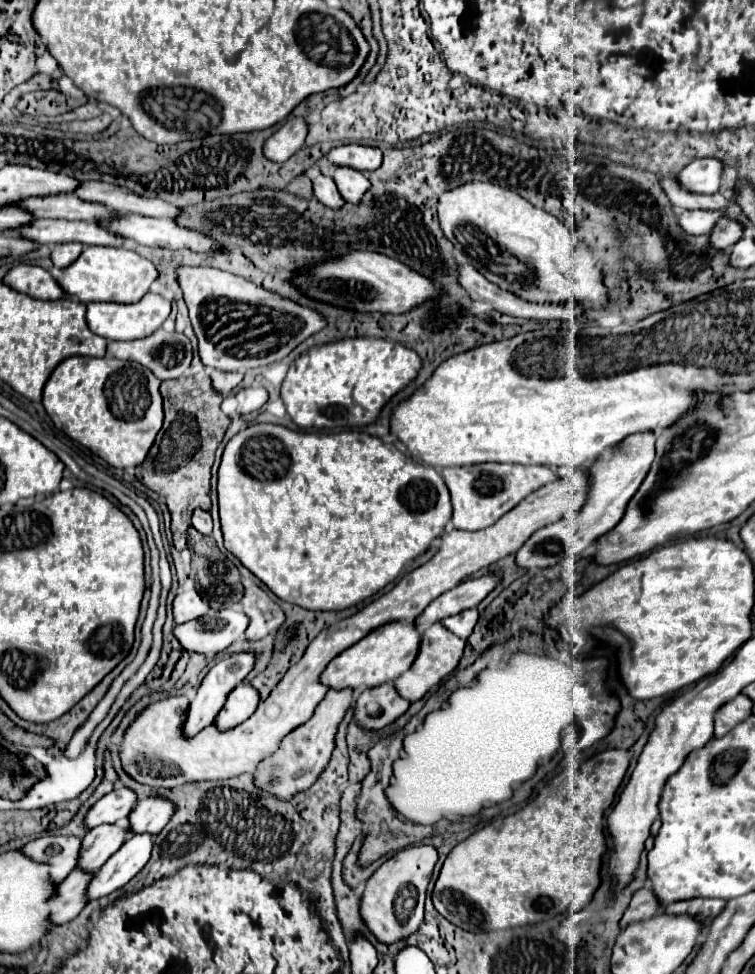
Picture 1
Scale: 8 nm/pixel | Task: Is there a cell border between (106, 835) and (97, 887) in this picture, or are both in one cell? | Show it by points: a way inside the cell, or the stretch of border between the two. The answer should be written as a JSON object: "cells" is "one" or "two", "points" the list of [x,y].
{"cells":"two","points":[[92,874],[99,868],[104,867],[105,862],[131,836]]}

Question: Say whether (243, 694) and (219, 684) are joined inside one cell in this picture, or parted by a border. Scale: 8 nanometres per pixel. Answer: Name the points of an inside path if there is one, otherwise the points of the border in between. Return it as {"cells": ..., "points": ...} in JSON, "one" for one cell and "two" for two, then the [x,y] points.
{"cells":"two","points":[[214,723],[217,714],[221,711],[222,705],[225,705],[225,700],[226,697],[229,695],[230,689],[236,688],[240,683],[243,682]]}

